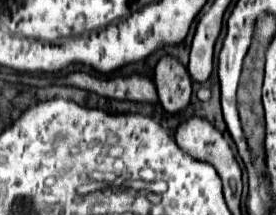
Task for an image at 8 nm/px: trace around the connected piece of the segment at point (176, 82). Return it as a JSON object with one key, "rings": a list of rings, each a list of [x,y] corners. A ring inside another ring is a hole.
{"rings":[[[165,55],[155,65],[155,85],[159,93],[159,101],[169,113],[177,113],[189,105],[191,99],[191,77],[185,65]]]}

